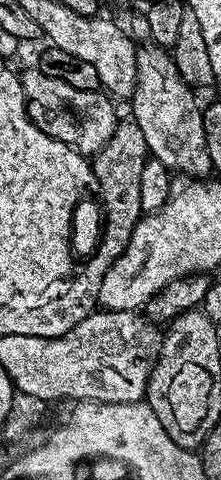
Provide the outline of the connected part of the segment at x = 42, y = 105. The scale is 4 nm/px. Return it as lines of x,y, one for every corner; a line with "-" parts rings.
32,67
19,74
24,100
28,102
28,118
43,133
54,140
66,143
72,149
85,155
94,155
114,135
118,124
113,98
104,91
78,91
62,79
50,79
38,67

